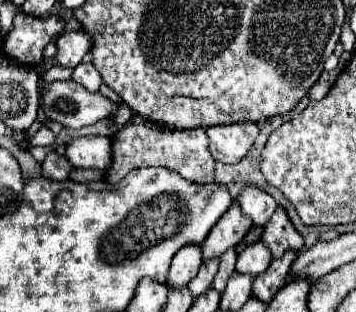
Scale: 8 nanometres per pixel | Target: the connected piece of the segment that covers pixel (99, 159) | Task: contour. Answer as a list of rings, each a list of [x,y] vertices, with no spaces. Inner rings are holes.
[[[87,135],[87,137],[77,137],[67,145],[67,159],[71,161],[73,167],[79,169],[97,169],[103,175],[111,167],[111,139],[101,137],[101,135]]]

